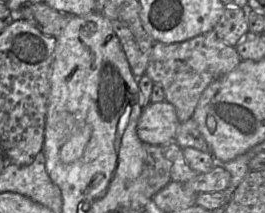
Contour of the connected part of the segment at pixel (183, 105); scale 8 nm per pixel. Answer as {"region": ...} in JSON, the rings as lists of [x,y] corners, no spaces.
{"region":[[[214,30],[183,42],[164,44],[155,42],[145,74],[164,90],[165,101],[171,103],[179,121],[189,120],[195,111],[204,90],[222,78],[241,62],[236,47],[222,41]]]}

